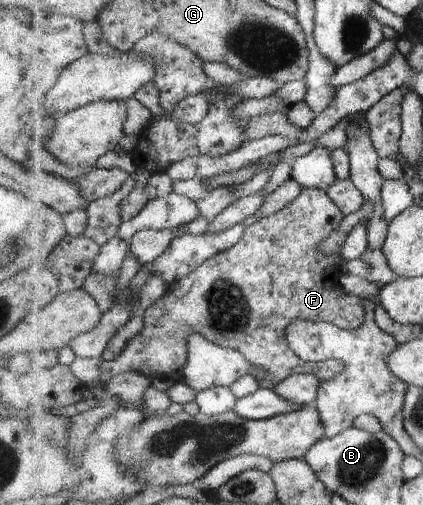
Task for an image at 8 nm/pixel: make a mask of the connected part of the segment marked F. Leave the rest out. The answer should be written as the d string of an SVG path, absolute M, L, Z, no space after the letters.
M304 187L301 196L298 196L289 206L286 206L283 210L277 211L275 214L270 217L258 220L256 223L246 227L245 234L243 238L229 250L224 250L215 254L211 258L208 258L197 270L194 270L189 276L181 278L181 280L172 282L169 284L169 291L167 294L159 299L157 302L154 302L143 314L143 318L146 324L146 327L141 331L141 334L134 336L125 347L123 354L116 359L115 361L103 361L101 365L101 370L103 371L102 378L100 383L105 386L111 378L123 374L123 372L137 372L142 374L149 379L155 377L165 377L171 380L174 380L176 383L181 382L184 377L183 369L186 367L188 361L188 344L189 338L195 333L202 334L207 340L219 344L219 346L225 346L230 349L235 349L239 351L249 362L252 362L256 367L261 367L266 372L266 380L259 381L261 388L273 388L275 385L278 385L293 375L308 374L316 376L321 382L328 383L333 379L336 379L337 376L345 370L345 362L339 359L328 359L325 362L310 363L309 361L304 362L291 350L287 338L285 338L285 330L287 326L291 326L295 321L327 321L328 323L333 323L335 326L345 329L345 330L355 330L363 326L364 320L366 319L366 308L364 307L364 302L361 297L357 295L346 295L341 293L341 290L338 286L339 279L343 276L343 262L345 260L339 257L328 257L319 252L318 246L329 236L332 232L335 232L339 227L342 226L343 219L346 216L343 216L343 212L339 210L337 204L327 196L324 190L318 188Z

